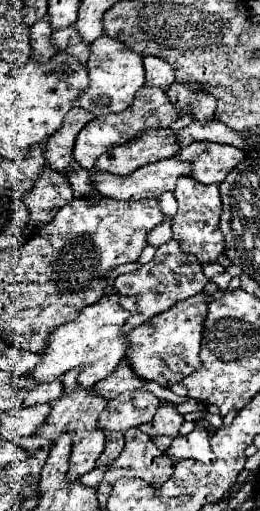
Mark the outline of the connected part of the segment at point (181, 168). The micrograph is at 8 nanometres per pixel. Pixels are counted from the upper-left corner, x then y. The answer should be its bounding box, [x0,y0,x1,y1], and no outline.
[89,157,191,201]

